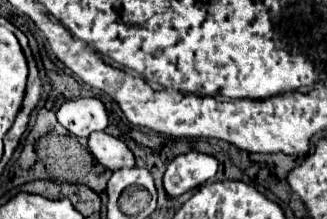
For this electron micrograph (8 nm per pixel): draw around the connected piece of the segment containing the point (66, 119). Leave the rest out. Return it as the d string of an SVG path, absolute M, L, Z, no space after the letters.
M70 99L56 111L60 125L76 137L88 137L94 131L104 131L108 115L98 99Z

